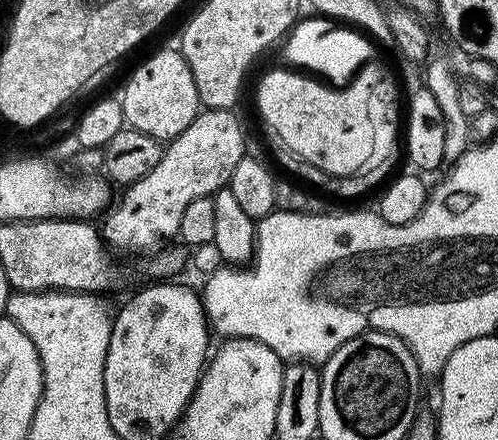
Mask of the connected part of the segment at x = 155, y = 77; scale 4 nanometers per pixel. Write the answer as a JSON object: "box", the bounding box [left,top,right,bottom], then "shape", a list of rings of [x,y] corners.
{"box":[119,48,203,143],"shape":[[[176,48],[161,49],[158,53],[153,53],[133,74],[129,77],[129,82],[125,85],[125,94],[120,94],[119,100],[125,120],[132,128],[143,131],[147,135],[157,138],[158,141],[165,143],[170,139],[178,137],[191,122],[201,112],[203,106],[199,99],[199,91],[195,85],[195,75],[191,73],[191,67],[185,56]]]}

